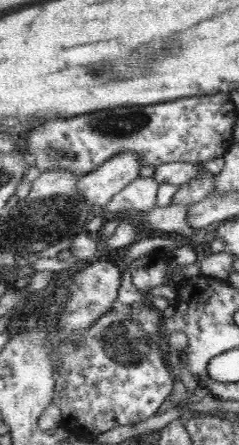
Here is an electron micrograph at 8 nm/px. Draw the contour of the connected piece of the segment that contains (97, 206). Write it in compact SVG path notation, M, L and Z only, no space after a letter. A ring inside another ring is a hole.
M134 152L113 156L101 168L82 176L76 182L79 195L93 206L96 213L104 213L113 196L139 176L141 167L142 164Z

